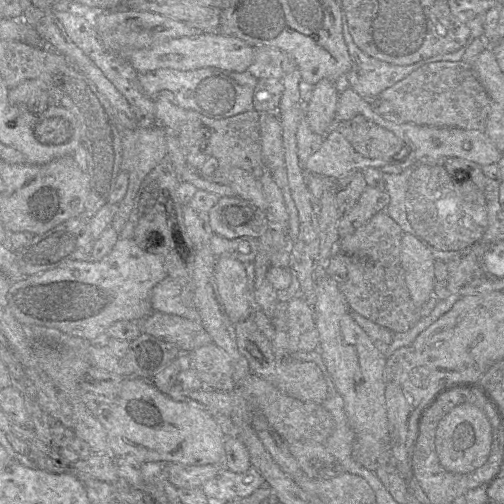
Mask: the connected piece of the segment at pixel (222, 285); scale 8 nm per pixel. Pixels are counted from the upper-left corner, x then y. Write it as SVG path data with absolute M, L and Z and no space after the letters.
M218 257L214 266L215 293L224 314L232 324L248 318L255 310L251 293L247 288L248 278L244 263L231 257Z

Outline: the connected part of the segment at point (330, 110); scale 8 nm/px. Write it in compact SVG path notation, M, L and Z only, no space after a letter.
M322 79L314 85L311 100L306 104L306 120L311 130L325 136L335 119L339 91L336 84Z

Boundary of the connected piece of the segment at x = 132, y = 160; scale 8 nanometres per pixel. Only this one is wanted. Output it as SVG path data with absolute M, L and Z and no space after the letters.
M161 125L138 126L133 130L123 129L121 170L128 173L128 186L123 199L118 203L118 210L110 224L118 234L129 219L135 196L143 179L167 156L166 135L167 130Z

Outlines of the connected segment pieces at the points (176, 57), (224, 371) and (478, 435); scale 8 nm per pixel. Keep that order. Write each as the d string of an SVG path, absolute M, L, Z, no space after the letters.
M204 34L198 37L183 37L165 40L156 45L136 49L127 61L138 73L147 73L160 68L189 71L204 67L215 67L230 72L245 72L253 62L253 46L222 34Z
M211 342L201 346L189 353L191 359L191 369L194 369L203 383L202 390L211 391L232 391L235 387L235 370L229 355L216 344Z
M464 403L454 407L438 423L435 450L441 466L454 474L467 474L481 467L488 459L493 441L490 420L479 407Z

